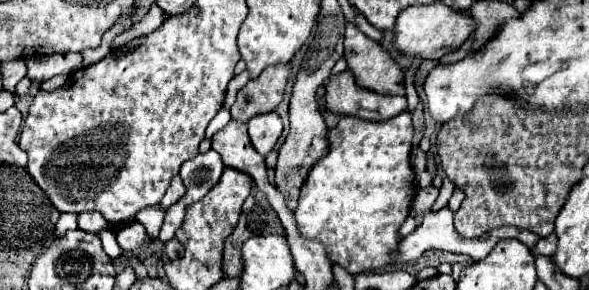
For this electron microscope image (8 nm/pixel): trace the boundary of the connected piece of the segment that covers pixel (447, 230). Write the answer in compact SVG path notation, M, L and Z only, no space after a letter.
M445 205L445 207L439 209L439 211L427 213L425 219L423 219L423 223L421 223L411 235L407 235L407 237L401 241L401 247L399 247L401 253L399 253L399 257L397 257L397 263L413 261L413 259L421 257L425 251L431 251L431 249L435 249L435 251L449 251L449 253L465 253L465 255L473 257L475 261L479 261L479 259L483 259L501 239L507 239L507 237L519 239L519 241L525 243L527 247L531 247L531 243L535 243L535 239L539 239L539 237L533 235L531 231L521 231L521 229L515 229L515 227L499 227L499 229L495 229L495 231L489 231L483 239L465 239L465 237L461 237L461 235L455 231L455 227L453 227L453 211Z

